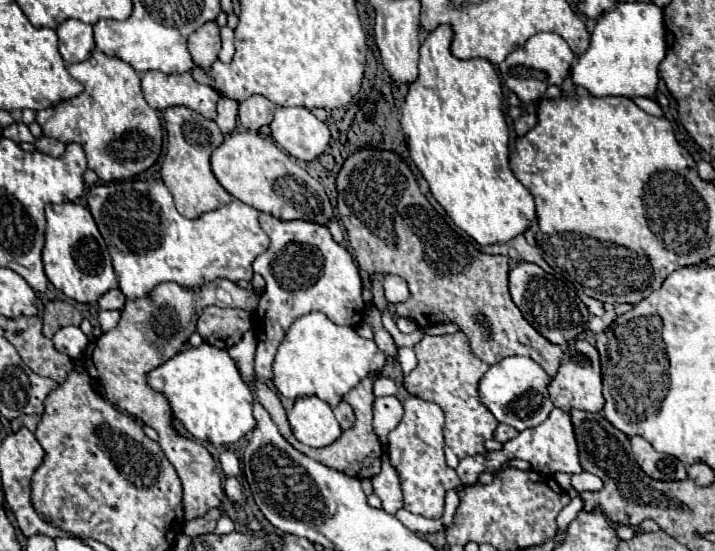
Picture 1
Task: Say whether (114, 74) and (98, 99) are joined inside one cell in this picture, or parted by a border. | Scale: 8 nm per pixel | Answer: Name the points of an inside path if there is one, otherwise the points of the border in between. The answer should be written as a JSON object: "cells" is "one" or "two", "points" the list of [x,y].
{"cells":"one","points":[[111,88]]}

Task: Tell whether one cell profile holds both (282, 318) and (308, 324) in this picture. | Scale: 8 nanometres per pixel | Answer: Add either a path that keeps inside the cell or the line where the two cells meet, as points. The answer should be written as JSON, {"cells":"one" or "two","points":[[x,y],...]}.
{"cells":"two","points":[[273,380],[272,366],[276,352],[283,339],[287,336],[291,325],[299,317],[313,311],[318,311],[324,313],[333,323],[356,328]]}

